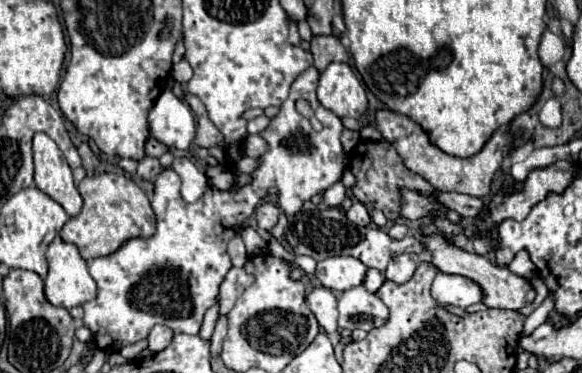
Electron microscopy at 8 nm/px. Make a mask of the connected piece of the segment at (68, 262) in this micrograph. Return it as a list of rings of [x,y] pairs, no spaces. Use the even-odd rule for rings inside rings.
[[[55,239],[45,251],[45,259],[49,263],[45,297],[51,305],[71,309],[97,295],[97,285],[75,245]]]

